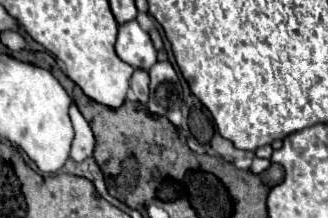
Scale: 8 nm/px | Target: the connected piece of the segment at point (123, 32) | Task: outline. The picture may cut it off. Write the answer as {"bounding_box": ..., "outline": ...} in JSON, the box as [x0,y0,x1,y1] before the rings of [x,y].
{"bounding_box":[116,22,156,70],"outline":[[[126,22],[118,28],[116,54],[120,60],[130,64],[132,68],[150,70],[156,64],[156,50],[148,32],[144,32],[138,22]]]}

